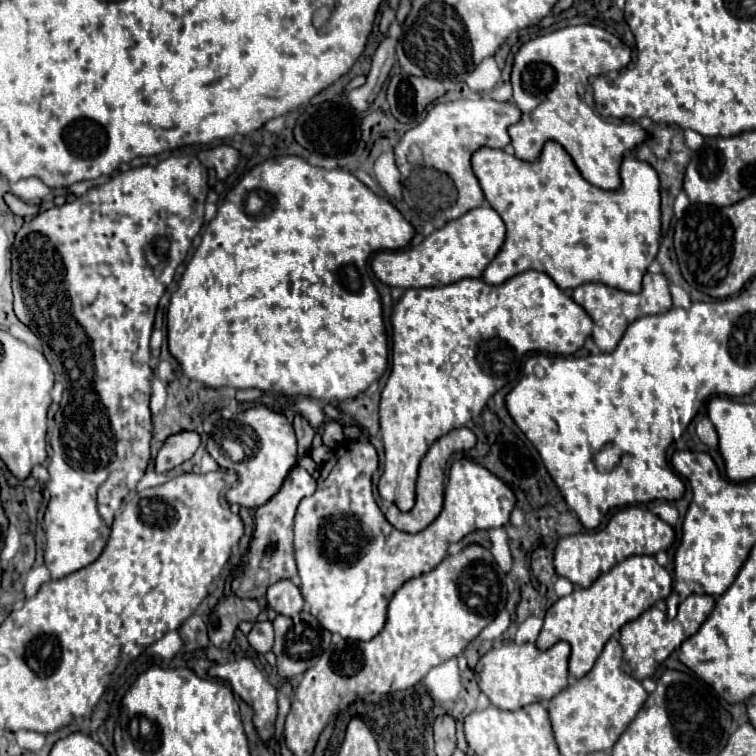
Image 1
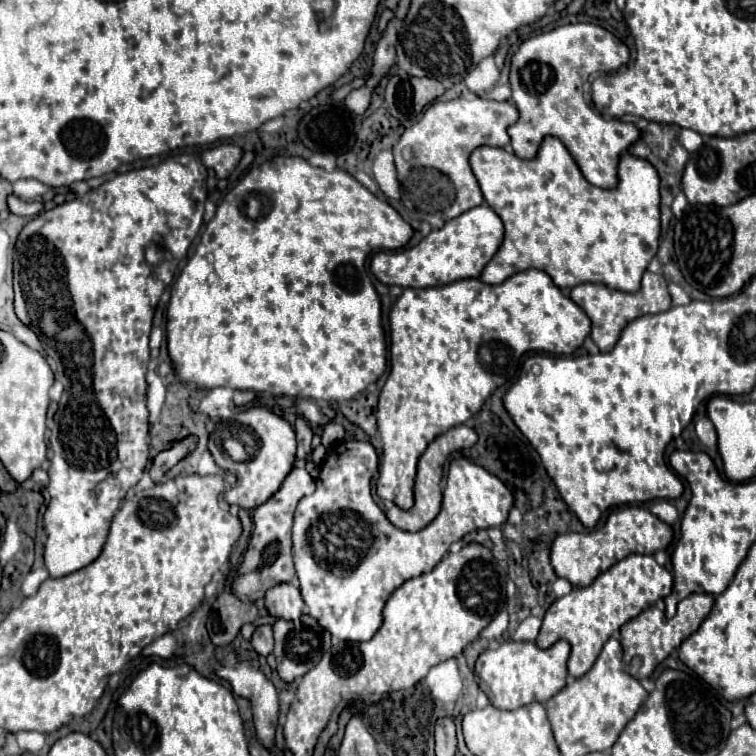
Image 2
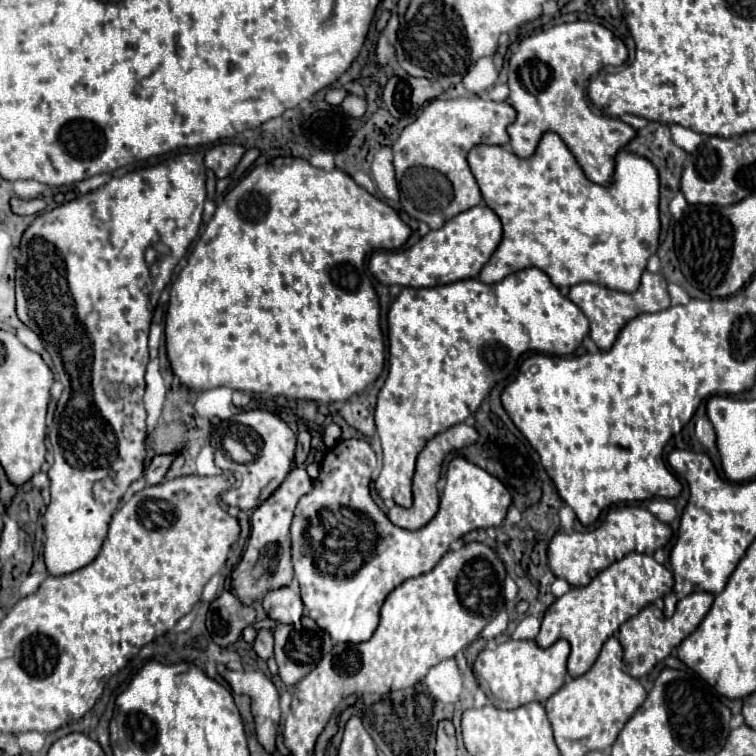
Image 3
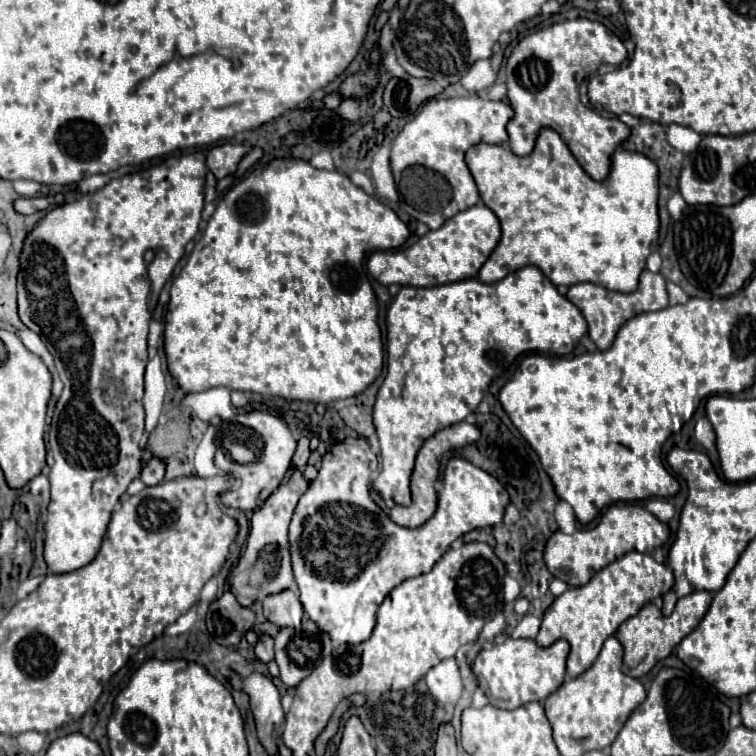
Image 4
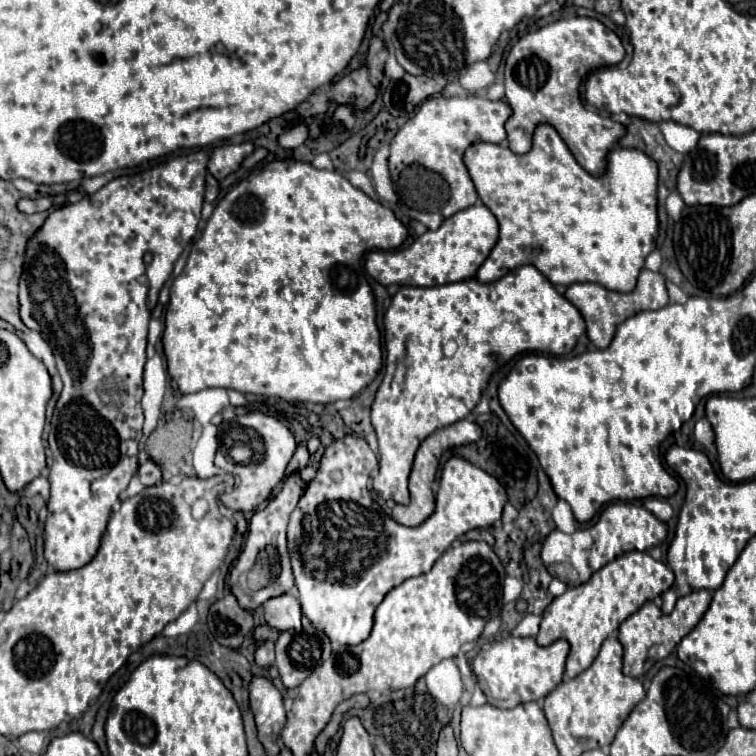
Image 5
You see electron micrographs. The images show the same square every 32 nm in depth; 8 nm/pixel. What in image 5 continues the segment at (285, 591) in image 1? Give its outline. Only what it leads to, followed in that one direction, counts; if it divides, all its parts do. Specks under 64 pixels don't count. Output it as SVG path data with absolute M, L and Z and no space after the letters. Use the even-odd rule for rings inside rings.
M284 594L284 596L268 600L264 604L264 618L266 618L266 624L276 628L278 632L302 628L300 626L302 612L294 594Z

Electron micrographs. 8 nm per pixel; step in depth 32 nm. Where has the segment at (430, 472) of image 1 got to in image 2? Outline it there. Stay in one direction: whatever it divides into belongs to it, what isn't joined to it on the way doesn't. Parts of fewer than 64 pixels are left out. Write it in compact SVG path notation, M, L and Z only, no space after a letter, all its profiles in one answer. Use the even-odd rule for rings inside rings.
M460 424L460 426L454 426L450 428L448 432L436 436L428 448L424 450L424 454L420 456L418 460L418 472L416 472L416 482L414 482L414 506L410 510L402 510L398 506L392 506L386 516L388 520L396 526L396 528L402 528L402 530L408 530L408 532L418 532L422 530L424 526L428 526L436 514L440 512L440 504L442 504L442 492L440 492L440 480L442 480L442 468L444 468L444 462L446 458L454 452L454 450L464 450L464 448L470 448L474 446L478 440L476 432L466 426L466 424Z

